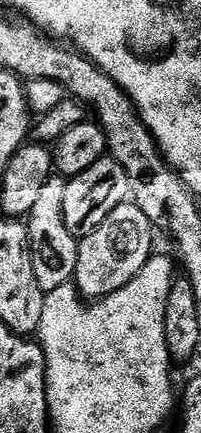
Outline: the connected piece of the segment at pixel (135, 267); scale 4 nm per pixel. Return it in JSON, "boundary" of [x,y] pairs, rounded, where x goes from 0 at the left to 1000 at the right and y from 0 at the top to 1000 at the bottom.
{"boundary":[[[652,464],[612,467],[473,538],[453,538],[428,552],[398,554],[383,566],[393,603],[373,612],[363,654],[378,661],[388,681],[428,695],[522,691],[552,677],[612,667],[632,649],[652,649],[731,612],[741,591],[766,587],[761,543],[771,545],[766,520]]]}

